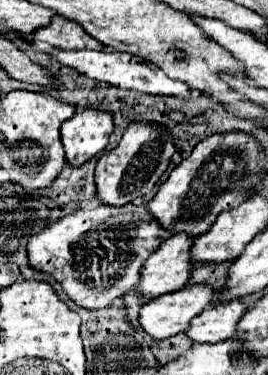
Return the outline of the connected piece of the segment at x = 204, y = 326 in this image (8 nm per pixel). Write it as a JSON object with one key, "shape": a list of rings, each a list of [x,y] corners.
{"shape":[[[240,301],[218,303],[192,319],[186,335],[194,343],[220,343],[236,335],[236,323],[246,313]]]}

